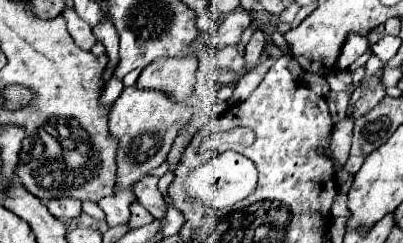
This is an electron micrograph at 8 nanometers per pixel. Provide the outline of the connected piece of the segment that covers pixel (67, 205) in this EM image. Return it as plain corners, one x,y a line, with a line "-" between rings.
73,198
49,200
47,208
55,218
77,218
81,214
81,202
73,200

